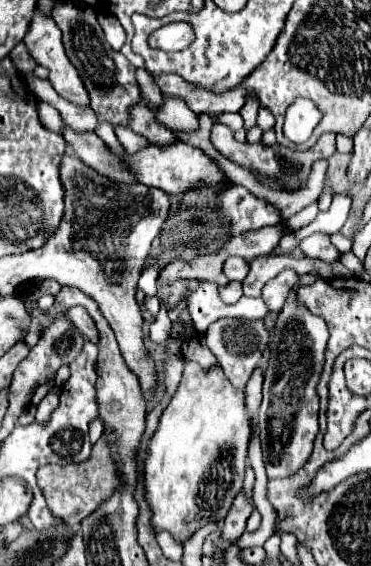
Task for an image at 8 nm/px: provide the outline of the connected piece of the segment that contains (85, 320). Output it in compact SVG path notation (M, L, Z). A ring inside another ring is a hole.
M79 306L67 308L67 310L63 312L63 316L65 316L87 340L97 342L97 328L95 328L91 316L85 312L85 308L79 308Z

